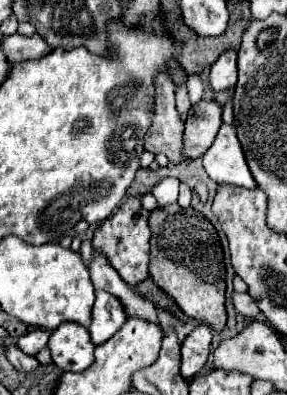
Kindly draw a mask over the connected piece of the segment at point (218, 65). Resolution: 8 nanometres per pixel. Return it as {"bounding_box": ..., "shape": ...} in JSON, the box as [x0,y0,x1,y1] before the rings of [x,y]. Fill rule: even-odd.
{"bounding_box":[211,52,237,90],"shape":[[[223,52],[211,66],[211,86],[213,90],[229,90],[237,84],[237,52]]]}

